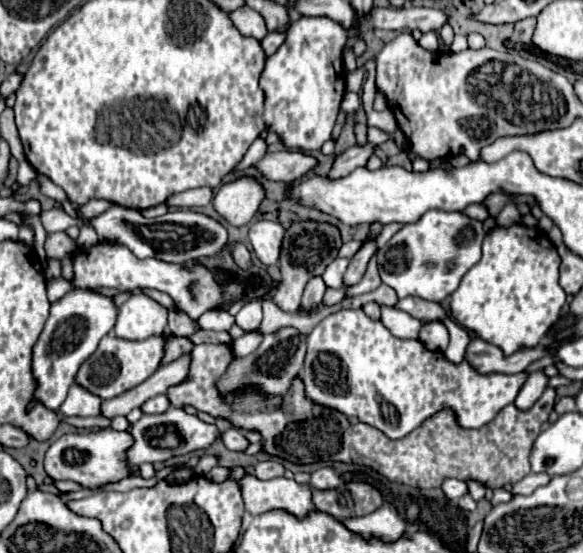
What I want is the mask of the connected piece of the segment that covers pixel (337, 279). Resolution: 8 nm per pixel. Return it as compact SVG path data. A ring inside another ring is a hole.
M334 259L328 267L326 267L326 271L324 271L324 275L322 275L322 279L324 279L324 283L328 285L328 287L334 287L334 289L344 289L346 285L344 285L344 273L346 273L346 267L348 267L348 259Z

